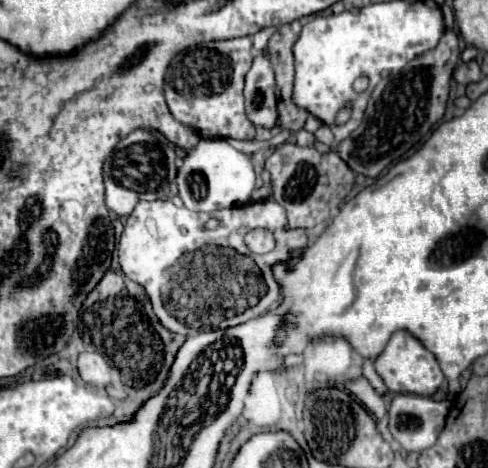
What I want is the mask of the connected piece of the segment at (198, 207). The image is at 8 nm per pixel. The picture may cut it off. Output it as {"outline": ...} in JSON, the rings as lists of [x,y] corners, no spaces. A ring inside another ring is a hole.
{"outline":[[[202,140],[192,152],[186,154],[178,170],[176,186],[184,206],[194,212],[214,212],[246,204],[254,190],[252,160],[232,148],[226,140]]]}

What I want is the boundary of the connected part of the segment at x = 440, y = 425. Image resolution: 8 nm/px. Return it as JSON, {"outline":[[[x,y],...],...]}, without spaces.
{"outline":[[[398,394],[394,396],[388,416],[390,416],[390,432],[398,444],[408,452],[422,452],[436,444],[438,434],[444,430],[446,416],[448,416],[450,402],[448,400],[434,400],[430,396],[414,396],[414,394]]]}

